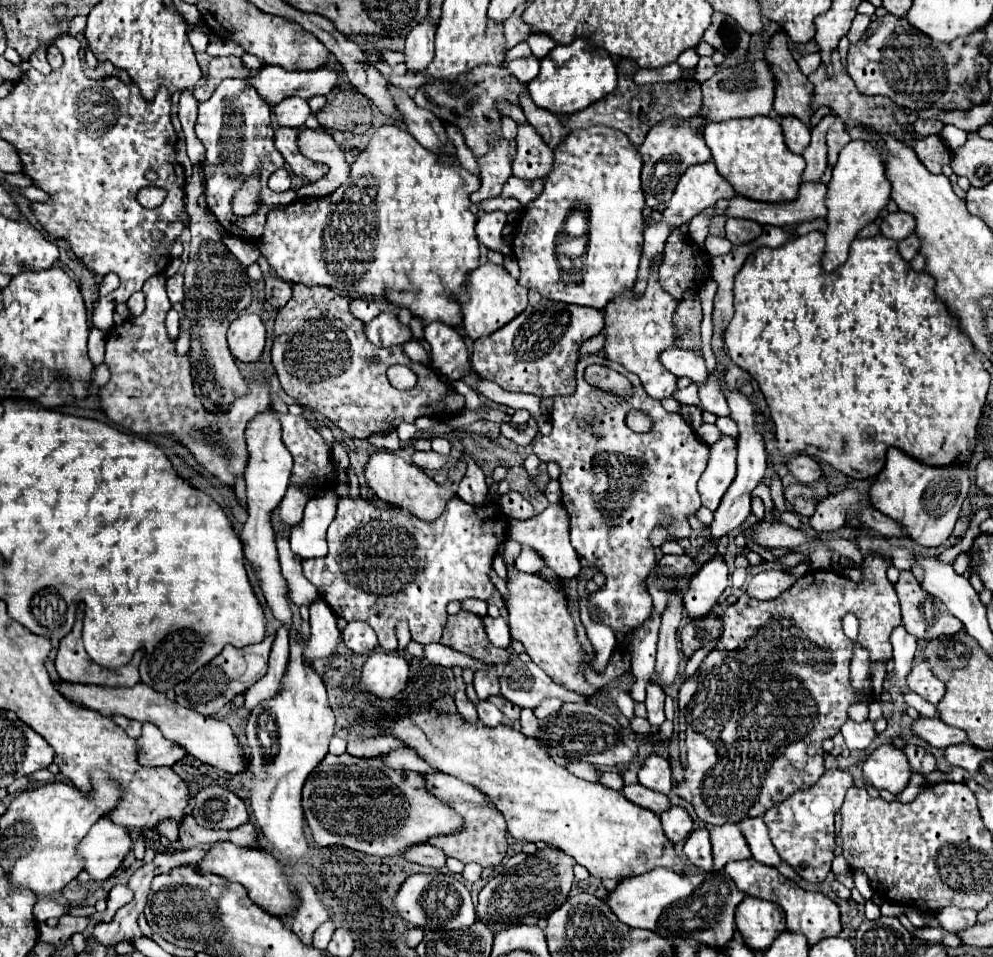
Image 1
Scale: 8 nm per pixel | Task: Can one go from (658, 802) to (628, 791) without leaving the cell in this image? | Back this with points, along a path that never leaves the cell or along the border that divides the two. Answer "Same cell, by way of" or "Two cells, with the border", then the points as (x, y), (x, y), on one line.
Same cell, by way of (643, 800)

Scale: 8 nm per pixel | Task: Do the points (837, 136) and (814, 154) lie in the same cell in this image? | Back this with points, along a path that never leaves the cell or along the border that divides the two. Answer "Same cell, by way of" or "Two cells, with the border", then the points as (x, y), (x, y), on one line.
Two cells, with the border (828, 164), (828, 147), (826, 144), (826, 134), (827, 131), (832, 127), (832, 124), (836, 121), (836, 118)

